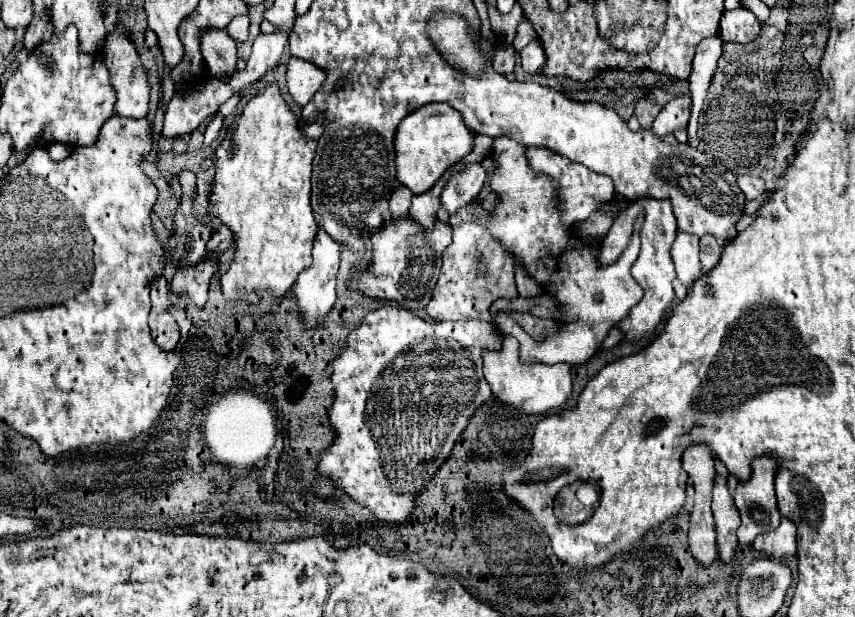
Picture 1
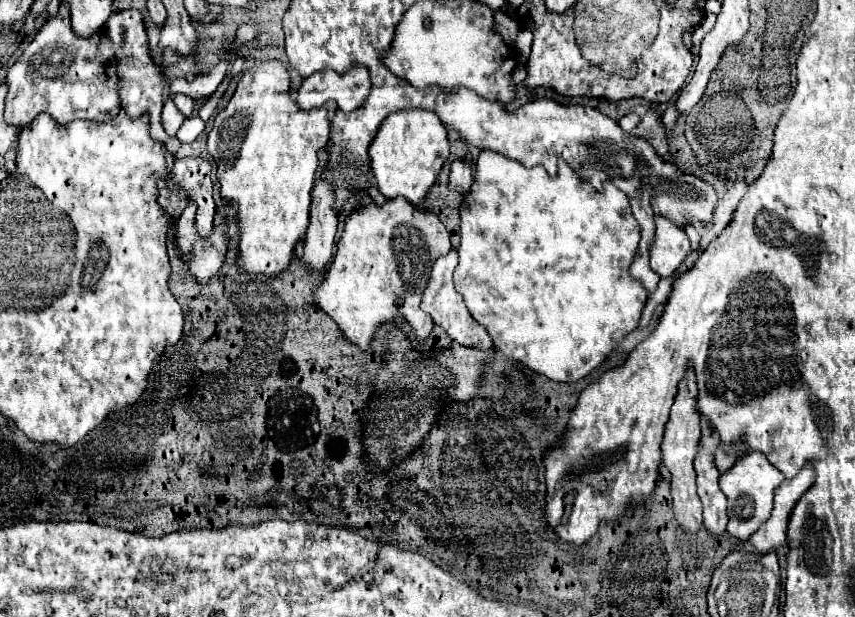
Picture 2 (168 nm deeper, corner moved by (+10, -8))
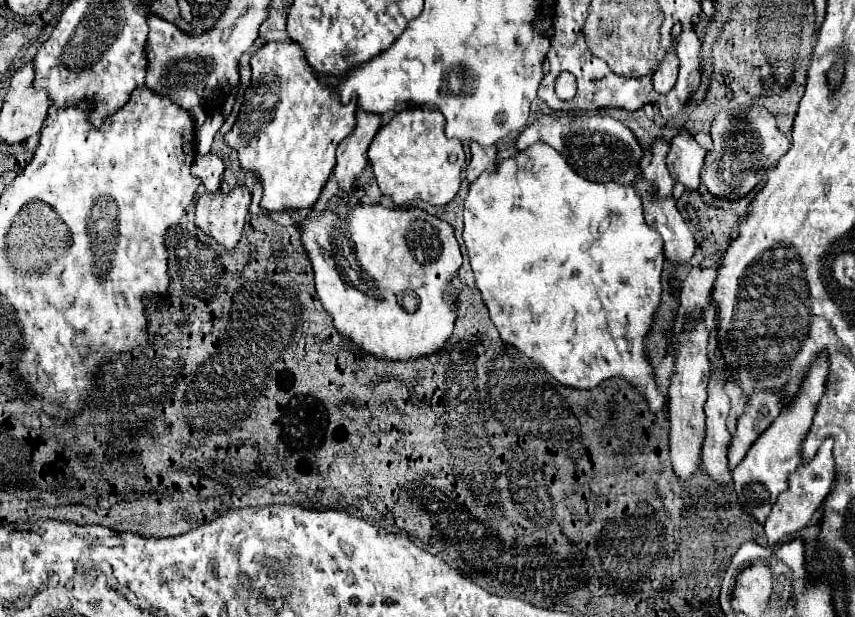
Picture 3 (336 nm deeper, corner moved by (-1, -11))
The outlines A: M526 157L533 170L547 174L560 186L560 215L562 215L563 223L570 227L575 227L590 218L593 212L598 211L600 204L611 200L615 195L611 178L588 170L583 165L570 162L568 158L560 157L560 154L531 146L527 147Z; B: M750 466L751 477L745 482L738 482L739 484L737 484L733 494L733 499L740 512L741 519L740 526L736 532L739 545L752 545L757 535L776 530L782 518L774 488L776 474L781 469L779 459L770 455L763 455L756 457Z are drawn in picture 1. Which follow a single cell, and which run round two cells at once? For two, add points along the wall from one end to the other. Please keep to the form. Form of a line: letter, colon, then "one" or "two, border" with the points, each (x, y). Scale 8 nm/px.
A: one
B: one

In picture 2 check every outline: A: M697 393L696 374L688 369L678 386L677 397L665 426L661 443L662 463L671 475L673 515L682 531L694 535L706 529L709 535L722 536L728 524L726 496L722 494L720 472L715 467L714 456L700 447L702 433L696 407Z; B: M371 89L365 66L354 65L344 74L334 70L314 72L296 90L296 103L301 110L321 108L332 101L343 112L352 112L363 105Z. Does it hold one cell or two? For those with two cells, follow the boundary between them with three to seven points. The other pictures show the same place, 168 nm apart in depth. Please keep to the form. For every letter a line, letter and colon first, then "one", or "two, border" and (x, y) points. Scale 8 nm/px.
A: two, border (701, 448), (693, 460), (693, 466), (695, 490), (701, 503), (701, 517), (704, 528)
B: one

